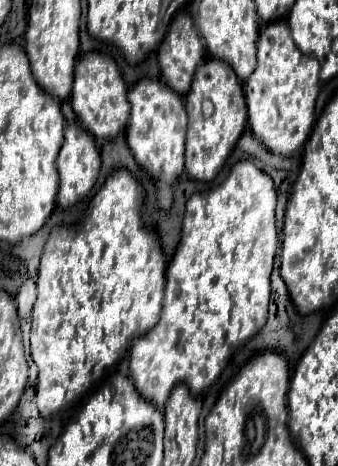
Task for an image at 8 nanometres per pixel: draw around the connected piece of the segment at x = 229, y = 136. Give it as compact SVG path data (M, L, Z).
M207 60L197 68L193 86L185 98L189 126L185 144L185 172L195 180L213 180L247 128L245 96L233 68L221 60Z

